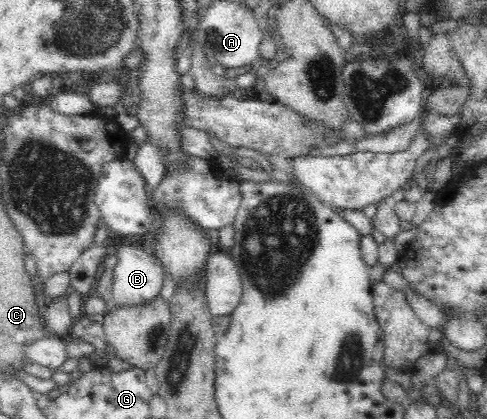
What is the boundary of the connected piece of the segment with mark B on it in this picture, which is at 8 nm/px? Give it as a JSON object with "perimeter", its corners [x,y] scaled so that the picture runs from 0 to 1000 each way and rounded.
{"perimeter":[[[242,570],[238,597],[238,632],[228,656],[228,690],[232,702],[232,726],[253,733],[253,728],[285,728],[285,723],[302,723],[310,718],[310,709],[329,704],[326,695],[335,680],[337,637],[331,623],[300,587],[290,594],[259,582]]]}

